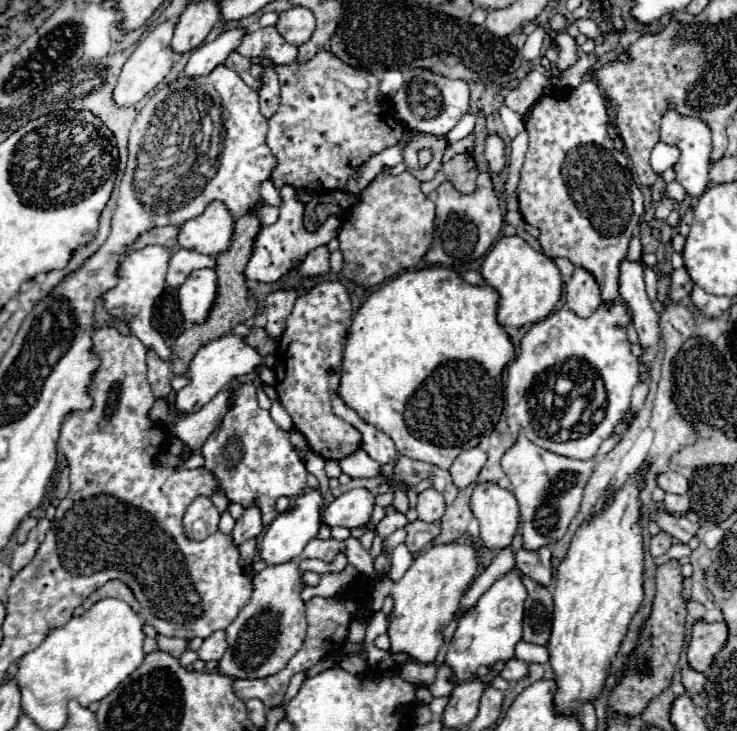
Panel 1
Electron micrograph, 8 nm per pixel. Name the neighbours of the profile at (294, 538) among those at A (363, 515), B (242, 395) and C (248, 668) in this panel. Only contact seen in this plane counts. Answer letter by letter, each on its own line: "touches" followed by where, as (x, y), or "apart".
A: touches (320, 515)
B: touches (271, 522)
C: touches (282, 563)

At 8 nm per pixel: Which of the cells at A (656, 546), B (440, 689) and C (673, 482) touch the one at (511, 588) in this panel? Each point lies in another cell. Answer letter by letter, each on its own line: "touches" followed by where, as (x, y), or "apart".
A: apart
B: touches (451, 672)
C: apart

